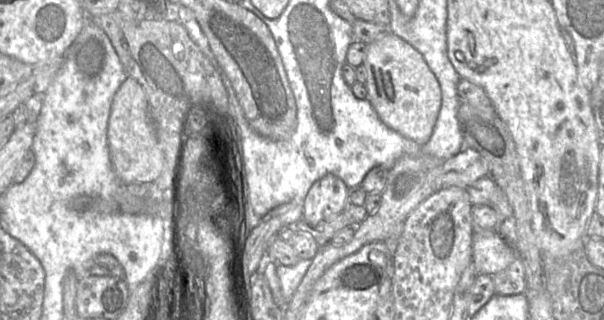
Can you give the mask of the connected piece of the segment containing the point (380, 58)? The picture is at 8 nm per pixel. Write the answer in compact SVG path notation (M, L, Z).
M390 31L367 44L367 52L362 65L365 67L367 77L365 84L367 100L381 121L405 138L421 146L425 145L431 138L441 109L442 91L424 57L413 46Z

